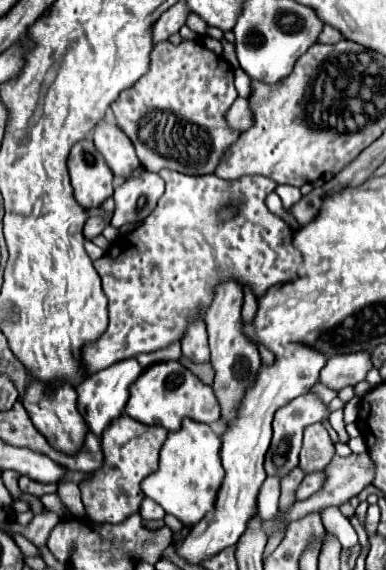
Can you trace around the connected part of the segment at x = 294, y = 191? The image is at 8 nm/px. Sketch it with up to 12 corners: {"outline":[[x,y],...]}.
{"outline":[[278,186],[276,194],[280,196],[286,212],[294,202],[302,198],[300,188]]}

